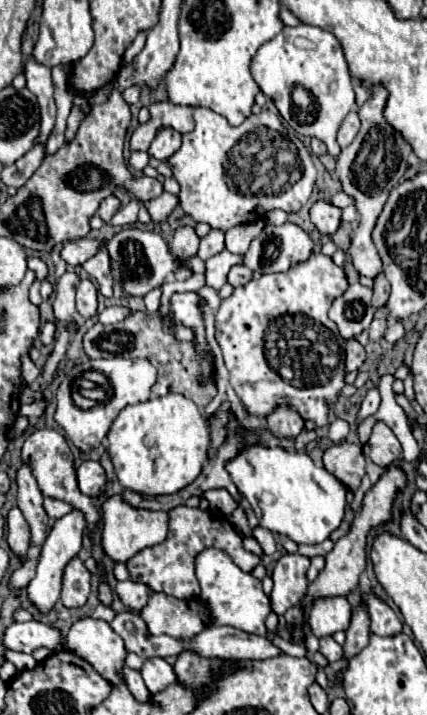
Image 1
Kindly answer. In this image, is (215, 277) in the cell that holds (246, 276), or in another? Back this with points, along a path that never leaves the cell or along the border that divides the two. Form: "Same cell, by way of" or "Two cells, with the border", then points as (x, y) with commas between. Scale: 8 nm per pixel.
Two cells, with the border (227, 281), (228, 274), (235, 265), (244, 265)

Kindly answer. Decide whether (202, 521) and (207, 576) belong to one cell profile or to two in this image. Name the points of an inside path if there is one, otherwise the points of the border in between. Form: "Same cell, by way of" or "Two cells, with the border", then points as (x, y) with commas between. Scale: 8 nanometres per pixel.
Two cells, with the border (199, 597), (202, 587), (199, 585), (195, 573), (195, 559), (206, 548), (214, 547), (223, 550), (244, 572), (252, 573)

